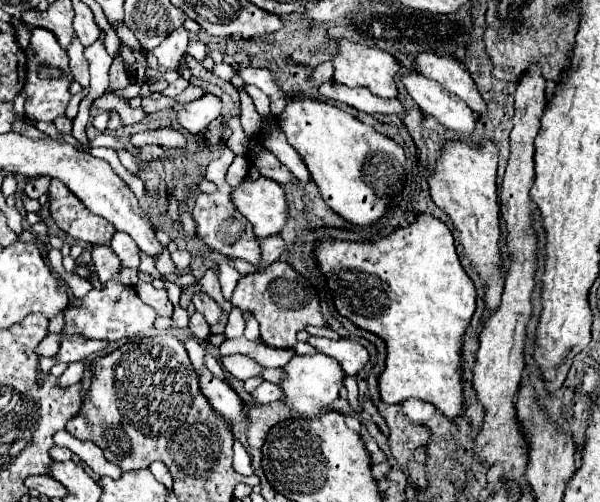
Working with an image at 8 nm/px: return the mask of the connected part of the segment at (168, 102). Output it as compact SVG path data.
M150 97L143 99L141 106L144 109L144 112L146 114L152 114L157 111L163 110L165 108L168 108L175 104L177 101L175 98L171 97L162 97L161 99L158 100L152 100Z

